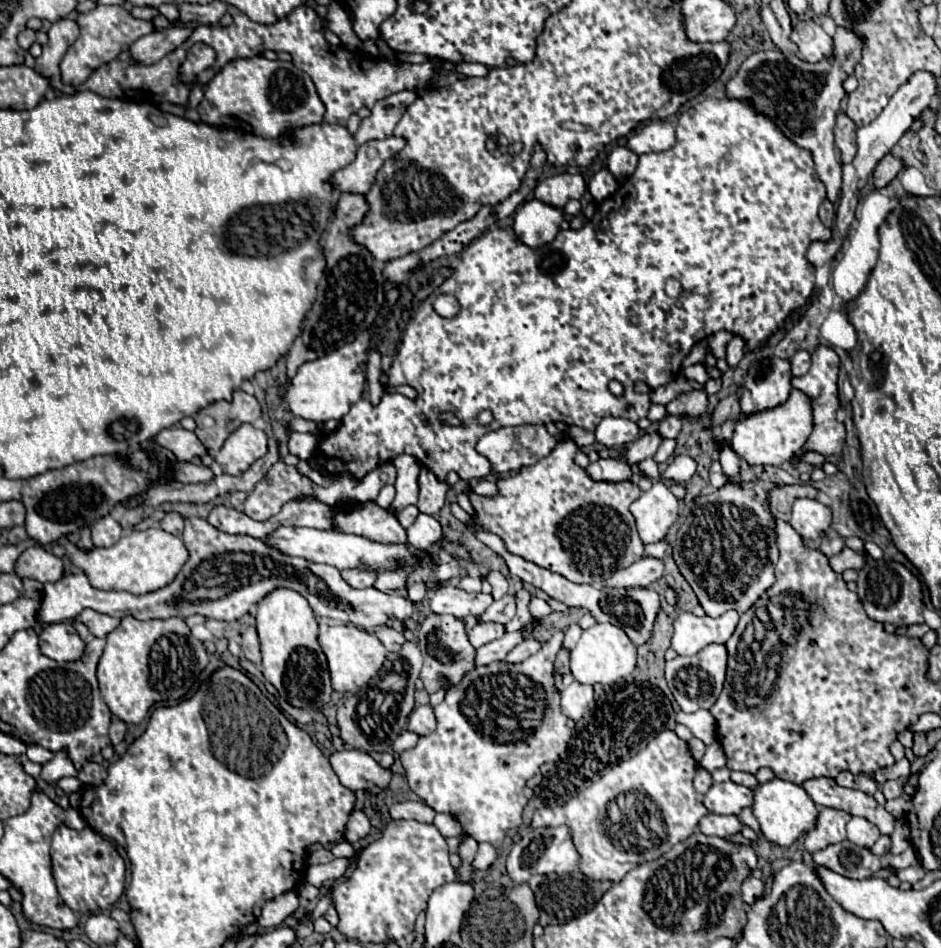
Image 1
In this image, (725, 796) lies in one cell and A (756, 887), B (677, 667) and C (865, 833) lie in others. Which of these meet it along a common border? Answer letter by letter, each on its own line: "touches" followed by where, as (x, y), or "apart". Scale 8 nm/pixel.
A: apart
B: apart
C: apart

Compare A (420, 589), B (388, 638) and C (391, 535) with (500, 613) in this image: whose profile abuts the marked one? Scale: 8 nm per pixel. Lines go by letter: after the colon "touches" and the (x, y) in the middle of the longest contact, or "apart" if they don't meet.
A: apart
B: apart
C: apart

